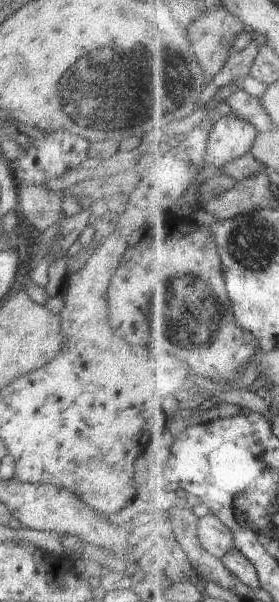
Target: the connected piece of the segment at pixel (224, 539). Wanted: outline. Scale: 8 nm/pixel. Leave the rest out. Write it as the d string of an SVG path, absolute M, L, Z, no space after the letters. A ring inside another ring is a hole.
M206 511L201 517L199 533L204 548L216 558L223 560L230 551L237 549L234 531L212 512Z

